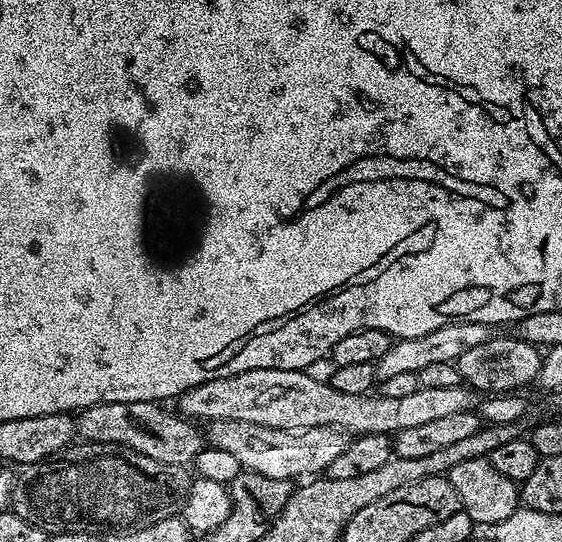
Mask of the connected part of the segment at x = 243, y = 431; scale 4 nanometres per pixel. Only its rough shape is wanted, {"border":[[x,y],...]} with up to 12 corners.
{"border":[[211,421],[208,444],[242,470],[292,482],[324,474],[350,434]]}

